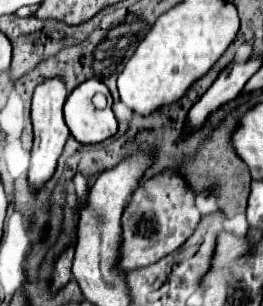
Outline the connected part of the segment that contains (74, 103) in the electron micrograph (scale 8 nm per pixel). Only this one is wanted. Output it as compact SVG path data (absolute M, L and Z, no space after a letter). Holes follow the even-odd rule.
M87 80L79 84L65 102L65 122L81 144L99 144L117 132L117 120L111 110L111 94L101 80ZM103 92L109 104L99 110L93 106L93 96Z

